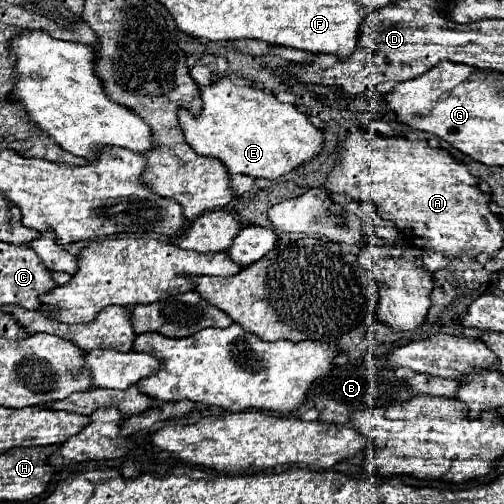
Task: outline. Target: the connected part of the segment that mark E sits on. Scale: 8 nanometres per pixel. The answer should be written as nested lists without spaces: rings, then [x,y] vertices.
[[[228,76],[218,78],[208,86],[200,86],[198,90],[200,90],[200,100],[202,100],[202,110],[196,116],[190,110],[180,108],[178,110],[180,128],[184,132],[186,142],[192,146],[196,154],[224,162],[224,166],[228,168],[228,174],[246,174],[252,178],[274,180],[298,168],[300,164],[308,162],[322,148],[322,132],[308,120],[308,116],[302,114],[294,104],[278,102],[274,94],[266,94],[264,90],[258,90],[250,84],[238,86]]]

